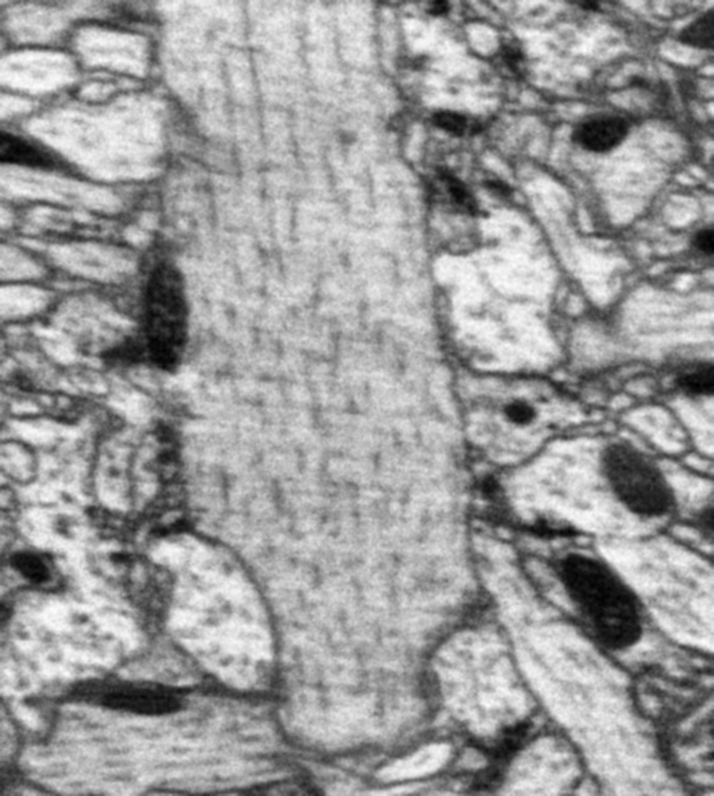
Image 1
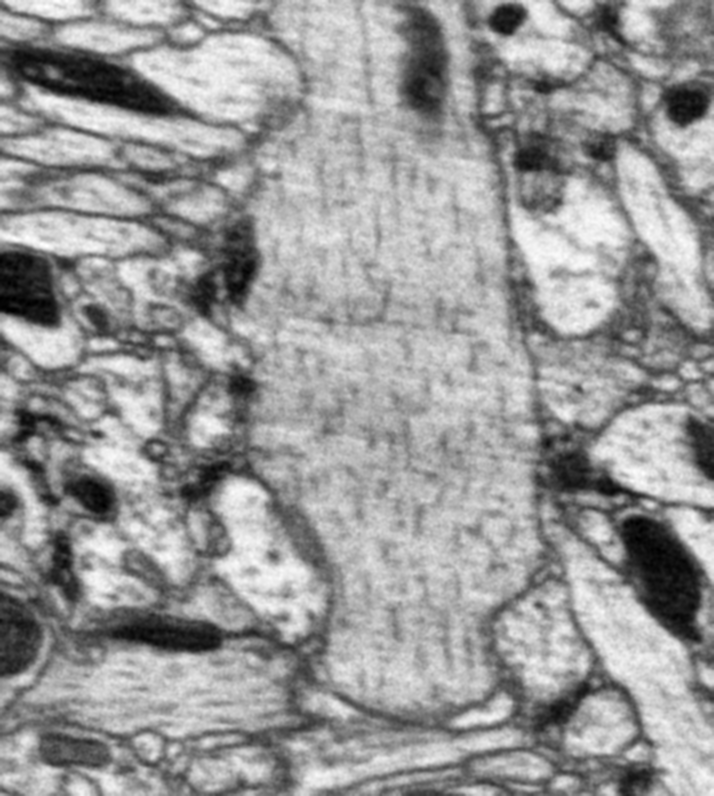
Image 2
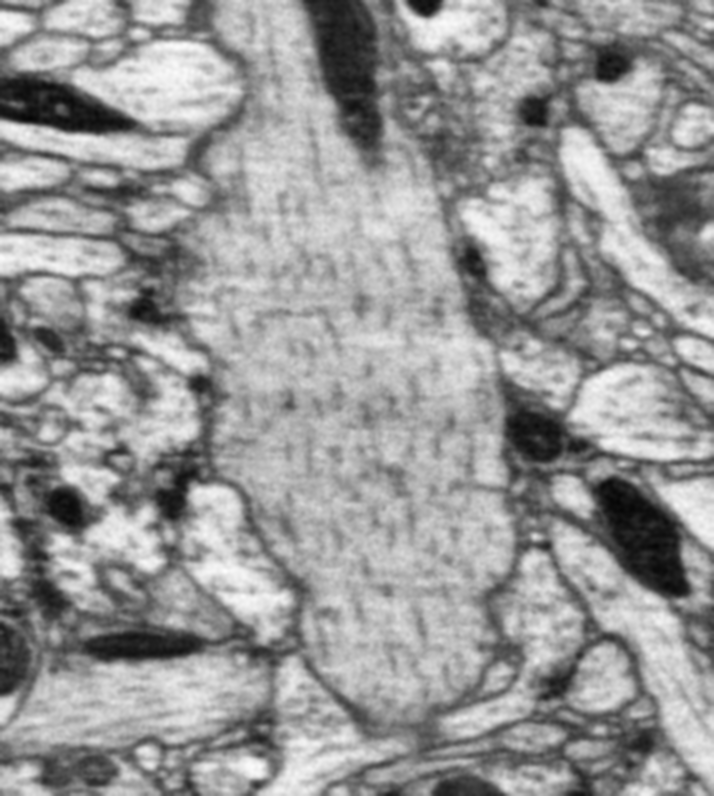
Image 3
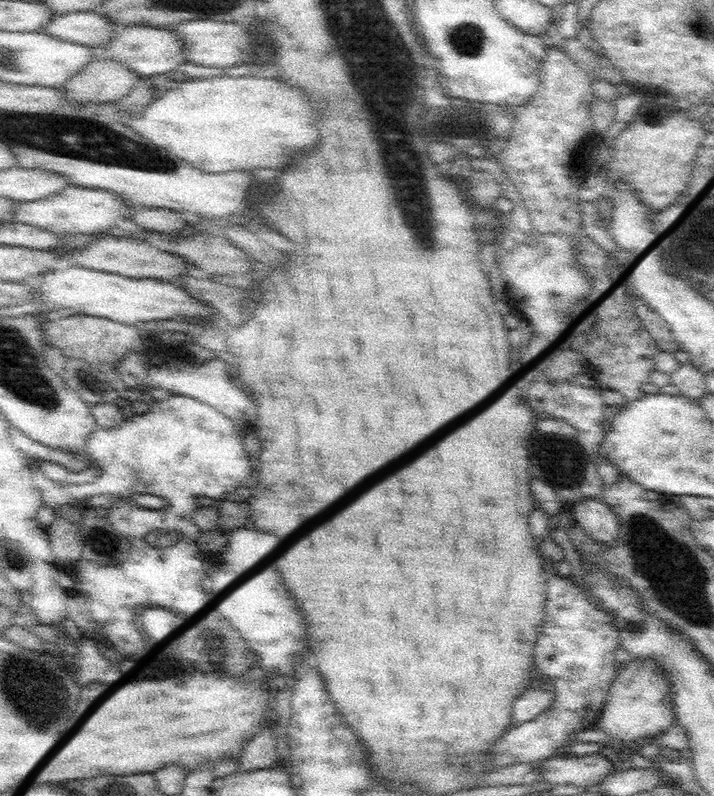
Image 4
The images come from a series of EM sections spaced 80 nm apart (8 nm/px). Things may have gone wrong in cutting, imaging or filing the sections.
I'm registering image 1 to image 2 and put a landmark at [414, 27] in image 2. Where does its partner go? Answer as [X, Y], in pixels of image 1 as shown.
[323, 77]

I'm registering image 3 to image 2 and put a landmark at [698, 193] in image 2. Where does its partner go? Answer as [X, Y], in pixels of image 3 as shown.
[635, 148]

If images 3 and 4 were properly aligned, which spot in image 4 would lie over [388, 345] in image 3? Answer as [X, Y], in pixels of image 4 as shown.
[434, 395]

